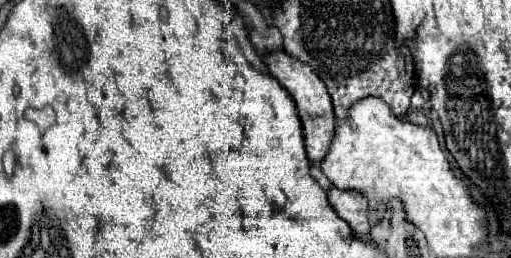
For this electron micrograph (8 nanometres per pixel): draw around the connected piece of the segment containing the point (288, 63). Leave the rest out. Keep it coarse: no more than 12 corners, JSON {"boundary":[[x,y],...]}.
{"boundary":[[285,49],[263,57],[297,105],[305,149],[319,163],[335,133],[331,97]]}

